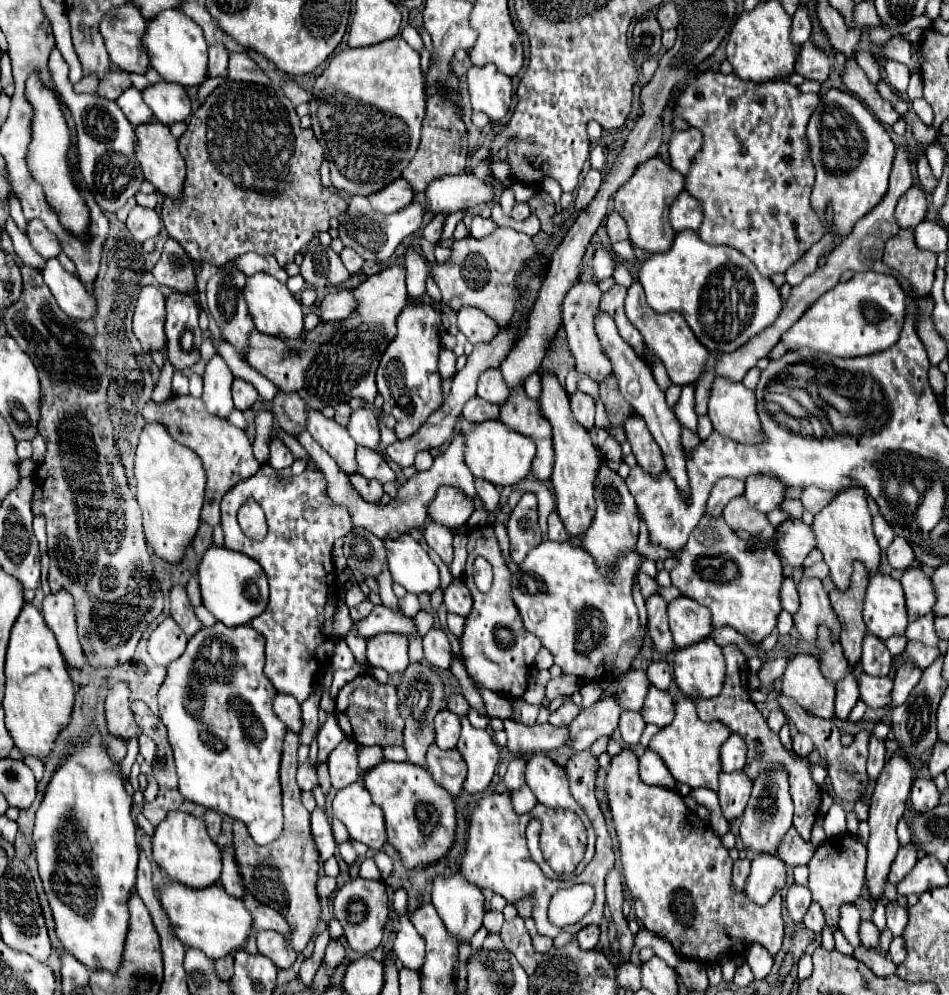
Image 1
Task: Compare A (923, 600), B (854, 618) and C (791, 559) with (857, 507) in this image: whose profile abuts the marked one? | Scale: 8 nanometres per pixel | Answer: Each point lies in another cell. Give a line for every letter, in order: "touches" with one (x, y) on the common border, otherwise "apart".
A: apart
B: touches (851, 574)
C: touches (814, 534)

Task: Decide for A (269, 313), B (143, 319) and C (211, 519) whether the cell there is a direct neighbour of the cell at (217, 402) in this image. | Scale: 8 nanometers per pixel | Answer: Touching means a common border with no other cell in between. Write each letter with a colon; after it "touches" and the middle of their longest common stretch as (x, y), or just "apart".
A: apart
B: apart
C: touches (210, 412)

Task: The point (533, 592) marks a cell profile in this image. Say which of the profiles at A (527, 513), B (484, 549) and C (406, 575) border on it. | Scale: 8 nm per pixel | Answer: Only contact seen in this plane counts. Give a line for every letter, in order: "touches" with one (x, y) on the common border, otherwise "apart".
A: touches (529, 552)
B: touches (519, 614)
C: apart

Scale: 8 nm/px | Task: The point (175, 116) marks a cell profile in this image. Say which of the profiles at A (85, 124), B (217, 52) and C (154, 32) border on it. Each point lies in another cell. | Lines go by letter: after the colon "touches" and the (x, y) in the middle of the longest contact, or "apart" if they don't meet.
A: apart
B: apart
C: touches (173, 82)

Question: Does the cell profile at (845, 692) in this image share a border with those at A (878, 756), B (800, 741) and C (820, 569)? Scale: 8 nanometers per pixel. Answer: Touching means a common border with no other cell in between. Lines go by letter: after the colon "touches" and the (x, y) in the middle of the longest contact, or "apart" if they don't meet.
A: apart
B: apart
C: apart

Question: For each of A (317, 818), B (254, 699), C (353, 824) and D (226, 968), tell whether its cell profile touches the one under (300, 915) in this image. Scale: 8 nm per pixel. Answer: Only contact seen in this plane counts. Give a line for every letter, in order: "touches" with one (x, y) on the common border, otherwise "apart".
A: touches (313, 838)
B: touches (281, 799)
C: apart
D: apart

